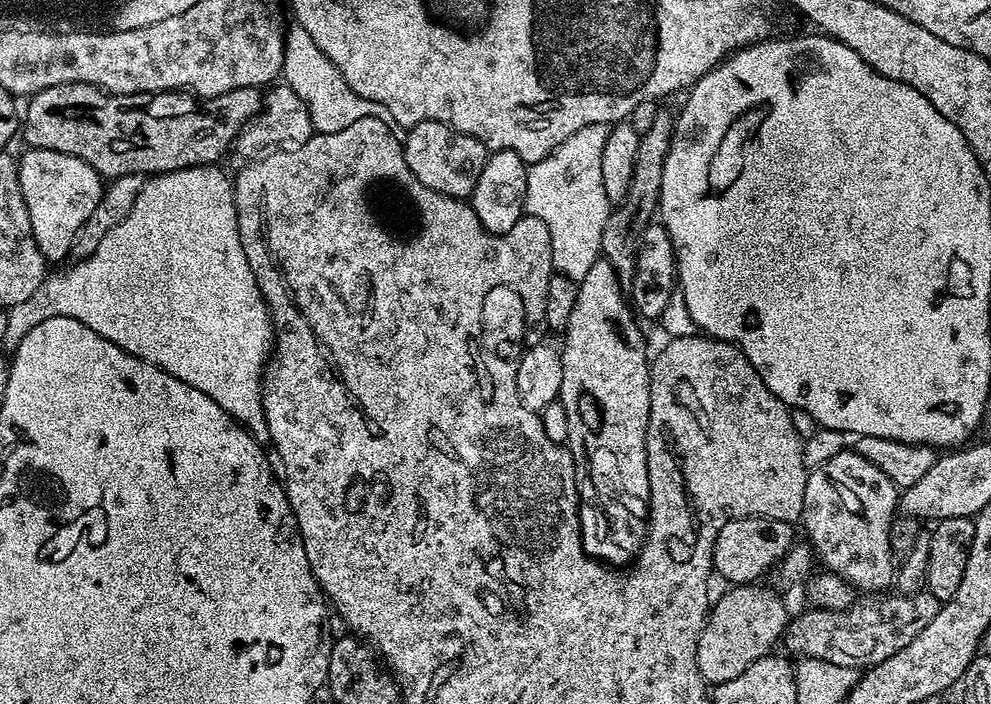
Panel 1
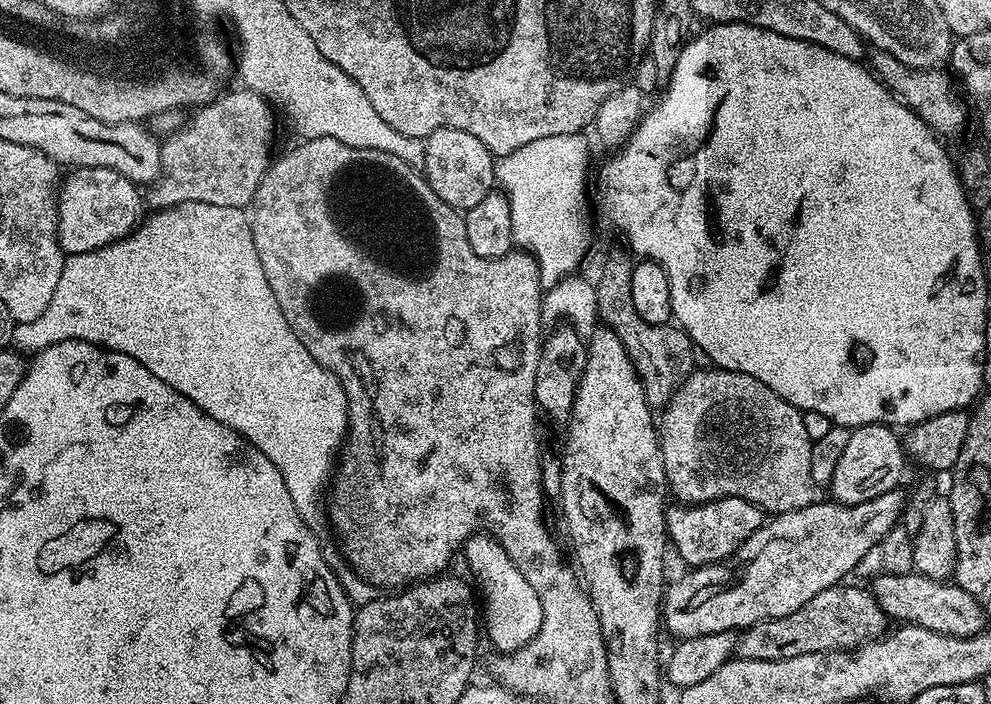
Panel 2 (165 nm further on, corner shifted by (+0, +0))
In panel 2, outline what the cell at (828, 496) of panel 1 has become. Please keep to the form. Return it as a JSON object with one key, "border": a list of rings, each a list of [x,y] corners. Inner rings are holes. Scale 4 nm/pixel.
{"border":[[[867,424],[852,429],[850,442],[846,442],[846,450],[842,450],[842,458],[838,458],[838,466],[834,468],[834,478],[830,485],[831,499],[837,504],[861,504],[870,498],[878,498],[878,494],[886,494],[886,490],[897,487],[901,483],[900,475],[906,465],[906,453],[901,437],[896,436],[897,429],[887,424]]]}

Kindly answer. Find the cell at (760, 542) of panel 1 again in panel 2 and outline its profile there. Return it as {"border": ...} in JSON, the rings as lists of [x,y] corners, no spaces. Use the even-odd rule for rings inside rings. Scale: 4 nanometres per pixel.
{"border":[[[742,498],[708,500],[704,504],[669,507],[666,512],[666,531],[671,547],[688,563],[688,566],[718,564],[727,560],[766,522],[766,513],[757,504]]]}

